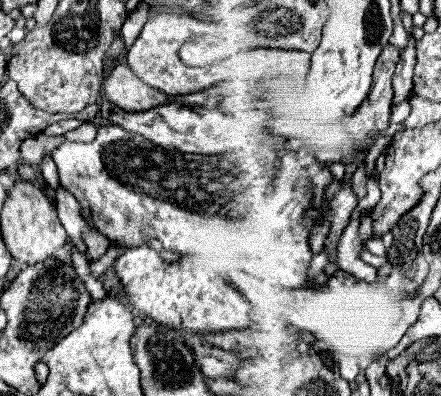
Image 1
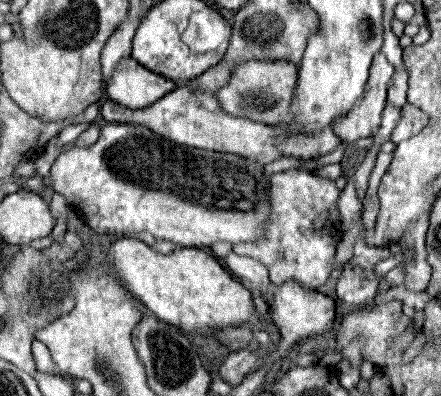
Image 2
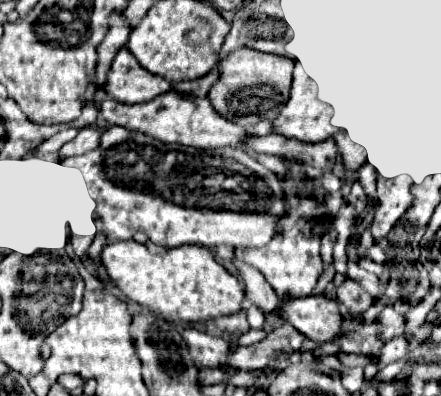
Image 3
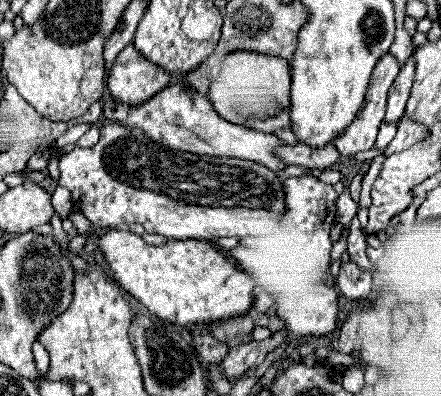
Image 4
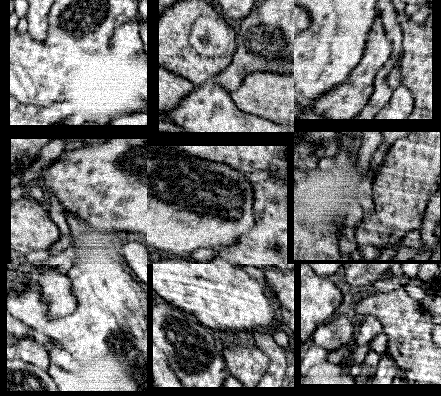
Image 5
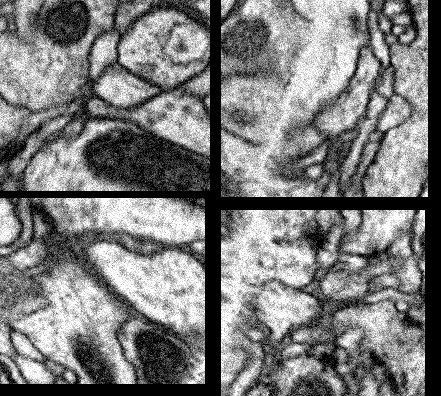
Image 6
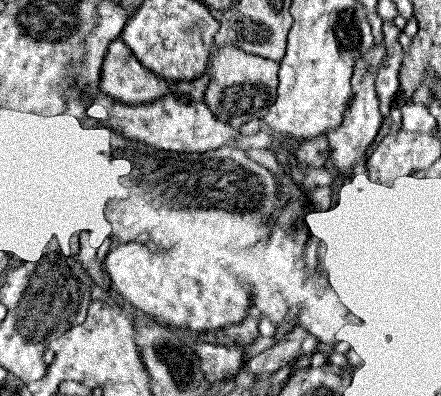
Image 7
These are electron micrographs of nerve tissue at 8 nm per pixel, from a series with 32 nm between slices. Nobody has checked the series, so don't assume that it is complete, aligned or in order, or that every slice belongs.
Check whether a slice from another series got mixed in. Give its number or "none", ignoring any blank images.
none

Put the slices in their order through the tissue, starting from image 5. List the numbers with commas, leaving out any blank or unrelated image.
5, 6, 2, 4, 1, 3, 7

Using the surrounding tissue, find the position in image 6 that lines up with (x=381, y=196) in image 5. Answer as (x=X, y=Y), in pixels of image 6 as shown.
(x=372, y=188)

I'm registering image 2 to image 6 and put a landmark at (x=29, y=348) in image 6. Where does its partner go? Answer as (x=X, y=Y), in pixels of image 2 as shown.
(x=48, y=361)

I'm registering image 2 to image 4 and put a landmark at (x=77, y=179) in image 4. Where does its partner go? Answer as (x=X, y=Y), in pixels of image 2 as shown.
(x=75, y=184)

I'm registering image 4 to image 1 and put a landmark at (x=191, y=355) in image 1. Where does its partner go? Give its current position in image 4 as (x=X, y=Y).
(x=186, y=347)

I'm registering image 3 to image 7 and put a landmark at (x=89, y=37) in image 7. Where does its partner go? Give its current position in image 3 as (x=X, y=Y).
(x=98, y=45)

